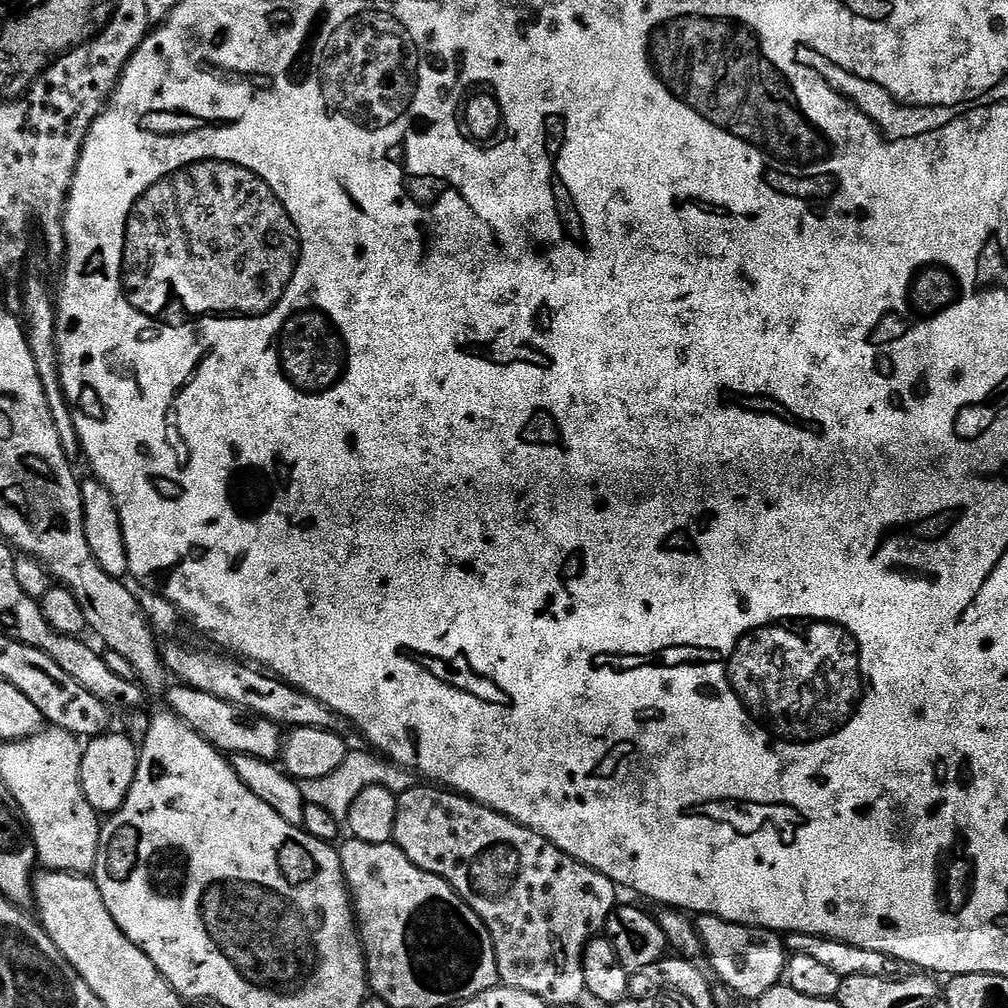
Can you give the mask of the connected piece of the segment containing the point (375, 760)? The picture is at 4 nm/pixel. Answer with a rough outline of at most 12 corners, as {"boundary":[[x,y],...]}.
{"boundary":[[349,751],[326,778],[299,781],[301,801],[338,822],[362,790],[417,787],[409,769]]}

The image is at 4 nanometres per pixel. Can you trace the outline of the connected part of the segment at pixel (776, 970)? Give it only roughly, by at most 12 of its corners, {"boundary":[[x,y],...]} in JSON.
{"boundary":[[697,915],[716,976],[755,1002],[781,983],[784,941],[766,928]]}

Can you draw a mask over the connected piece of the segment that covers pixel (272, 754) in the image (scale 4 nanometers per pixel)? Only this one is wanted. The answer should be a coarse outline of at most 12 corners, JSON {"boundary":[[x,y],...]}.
{"boundary":[[202,690],[167,707],[221,754],[275,761],[282,728]]}

